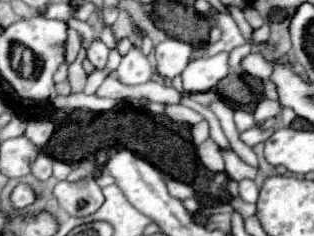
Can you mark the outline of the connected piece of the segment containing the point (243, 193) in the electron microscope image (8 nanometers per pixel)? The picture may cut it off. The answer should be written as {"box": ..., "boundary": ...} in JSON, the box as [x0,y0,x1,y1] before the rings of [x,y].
{"box":[238,180,258,204],"boundary":[[[242,180],[242,182],[238,184],[238,188],[240,188],[240,198],[242,198],[244,202],[254,204],[254,202],[258,200],[258,186],[256,186],[254,180]]]}

